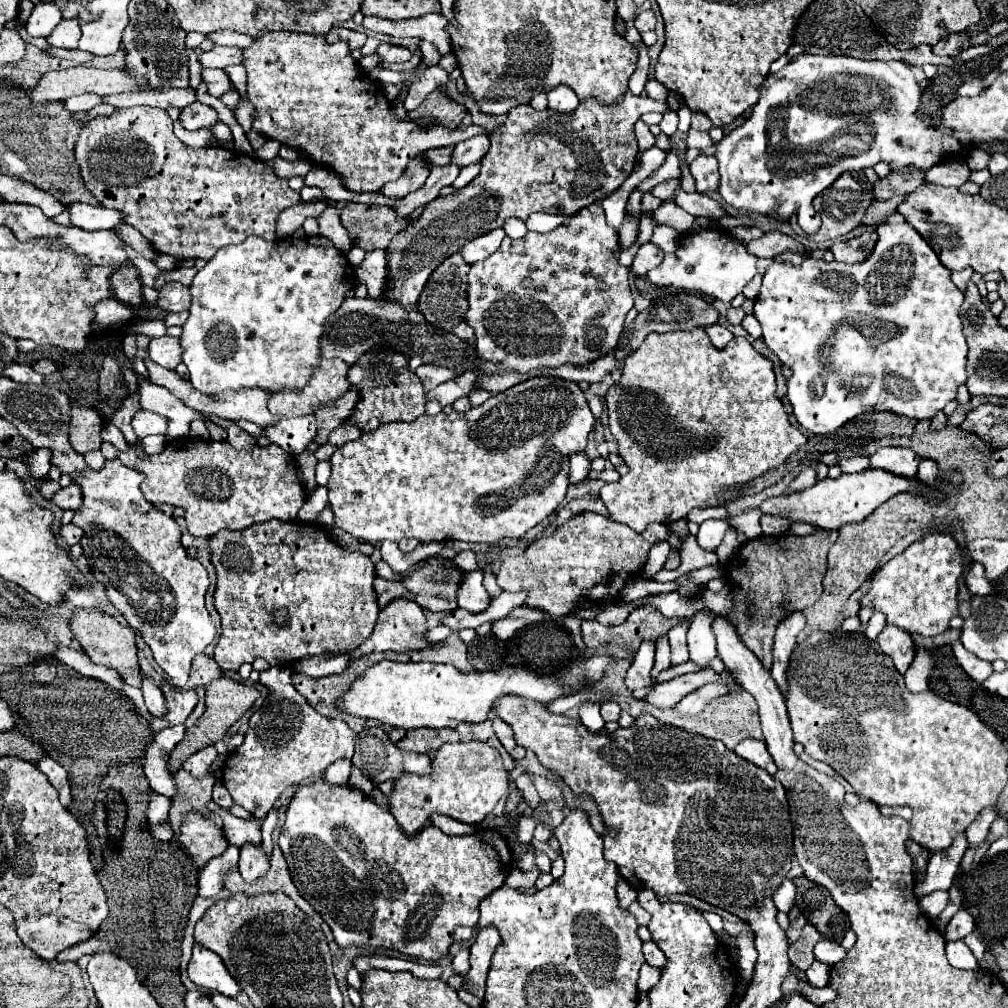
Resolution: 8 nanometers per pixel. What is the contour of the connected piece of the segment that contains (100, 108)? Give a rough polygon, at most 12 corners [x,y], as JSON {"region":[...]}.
{"region":[[100,104],[89,110],[80,119],[84,124],[98,115],[111,115],[116,108],[111,105]]}

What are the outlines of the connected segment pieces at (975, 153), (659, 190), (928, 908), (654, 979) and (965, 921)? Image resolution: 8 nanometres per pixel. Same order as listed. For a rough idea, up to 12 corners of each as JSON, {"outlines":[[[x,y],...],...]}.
{"outlines":[[[979,148],[967,156],[967,166],[971,170],[987,168],[989,154]],[[665,180],[651,194],[667,202],[673,200],[679,180]],[[948,891],[932,892],[919,900],[927,918],[937,918],[949,902]],[[649,964],[639,970],[639,998],[659,982],[661,970]],[[967,910],[957,912],[947,924],[945,940],[965,938],[975,930]]]}

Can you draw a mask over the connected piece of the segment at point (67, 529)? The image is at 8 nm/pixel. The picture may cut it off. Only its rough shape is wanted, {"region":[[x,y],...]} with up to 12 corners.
{"region":[[75,524],[61,526],[59,534],[67,546],[77,544],[81,528]]}

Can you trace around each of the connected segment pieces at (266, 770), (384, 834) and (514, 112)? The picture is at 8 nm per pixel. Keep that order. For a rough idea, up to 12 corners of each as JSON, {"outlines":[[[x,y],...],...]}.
{"outlines":[[[289,668],[269,688],[223,784],[265,818],[277,796],[353,756],[355,732],[317,714]],[[359,788],[295,790],[293,884],[339,946],[429,962],[513,866],[409,836]],[[669,104],[511,108],[481,174],[387,248],[387,300],[413,310],[465,242],[571,216],[617,190],[633,126]]]}

